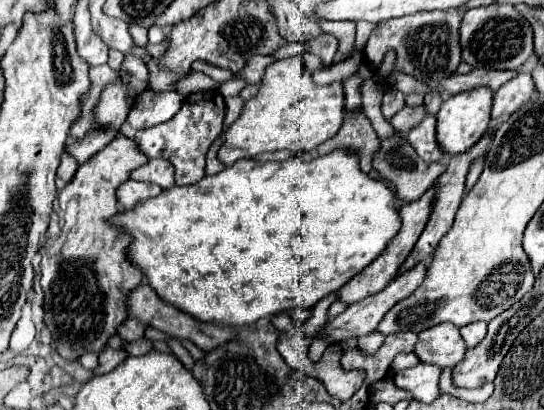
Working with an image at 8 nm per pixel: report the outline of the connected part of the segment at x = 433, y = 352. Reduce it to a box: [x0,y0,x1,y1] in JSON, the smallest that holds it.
[414,323,466,369]

